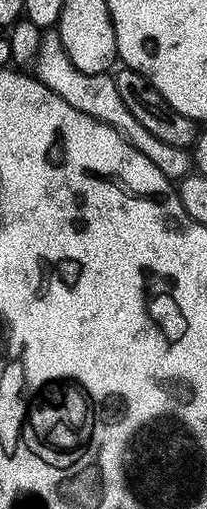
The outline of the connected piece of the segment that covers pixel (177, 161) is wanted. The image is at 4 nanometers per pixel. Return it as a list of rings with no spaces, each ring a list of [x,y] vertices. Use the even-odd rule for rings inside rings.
[[[50,29],[43,34],[38,55],[35,57],[32,67],[36,78],[44,85],[48,85],[48,89],[52,89],[52,93],[56,93],[56,97],[68,101],[68,105],[72,105],[72,109],[80,109],[80,113],[116,129],[137,151],[144,153],[144,157],[148,157],[148,161],[152,161],[152,165],[156,165],[156,169],[160,169],[160,173],[164,173],[172,181],[183,179],[185,175],[191,174],[191,152],[185,147],[173,147],[156,141],[156,137],[152,137],[152,133],[148,133],[148,129],[144,129],[144,125],[140,125],[140,121],[136,121],[136,117],[132,117],[132,112],[124,106],[124,100],[120,97],[119,90],[116,89],[113,74],[93,75],[92,73],[82,73],[80,69],[76,69],[76,65],[72,65],[72,61],[68,57],[68,53],[64,53],[64,45],[60,41],[57,30]]]

